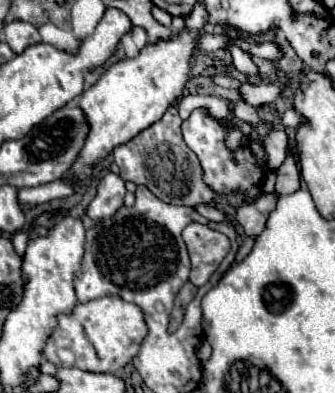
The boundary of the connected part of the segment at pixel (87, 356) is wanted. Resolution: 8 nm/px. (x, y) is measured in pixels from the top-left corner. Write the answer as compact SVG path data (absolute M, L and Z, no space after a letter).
M100 297L78 303L72 315L60 315L58 327L50 335L44 357L56 367L76 367L92 373L116 373L130 363L148 335L144 313L138 305L120 297Z

